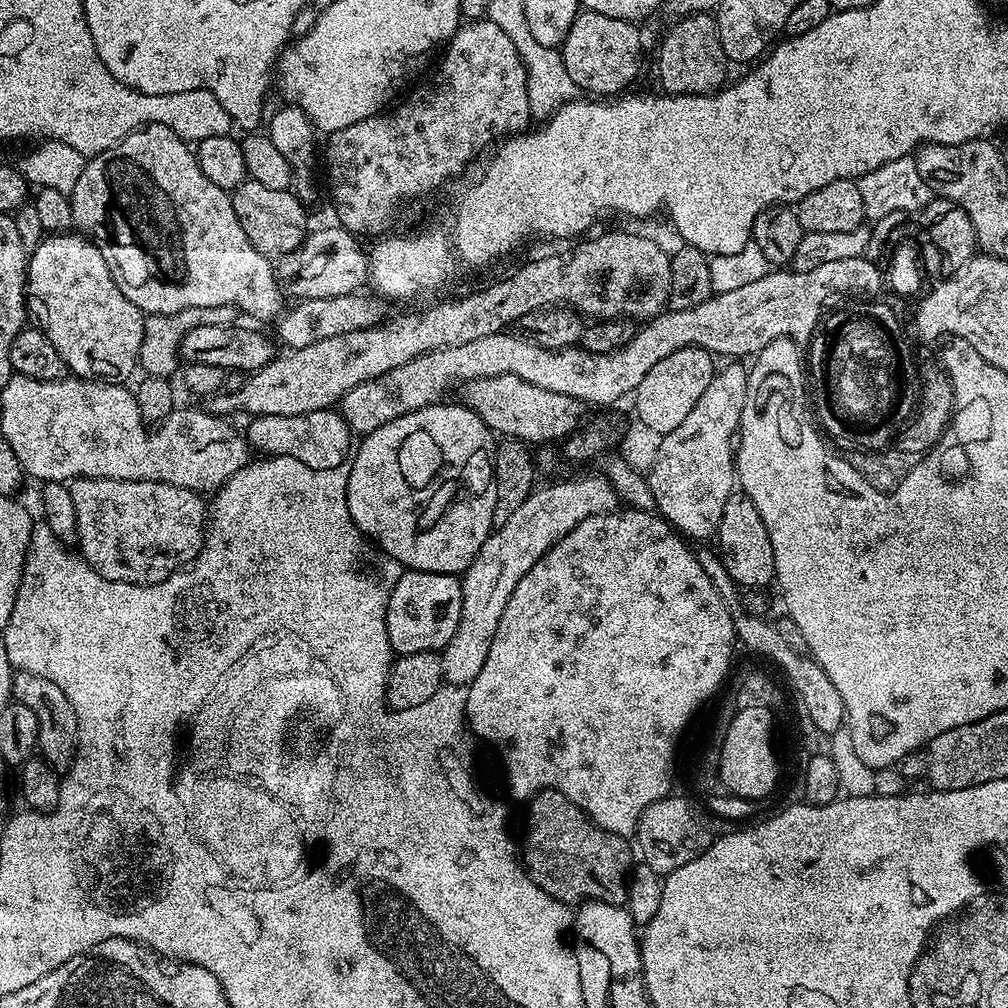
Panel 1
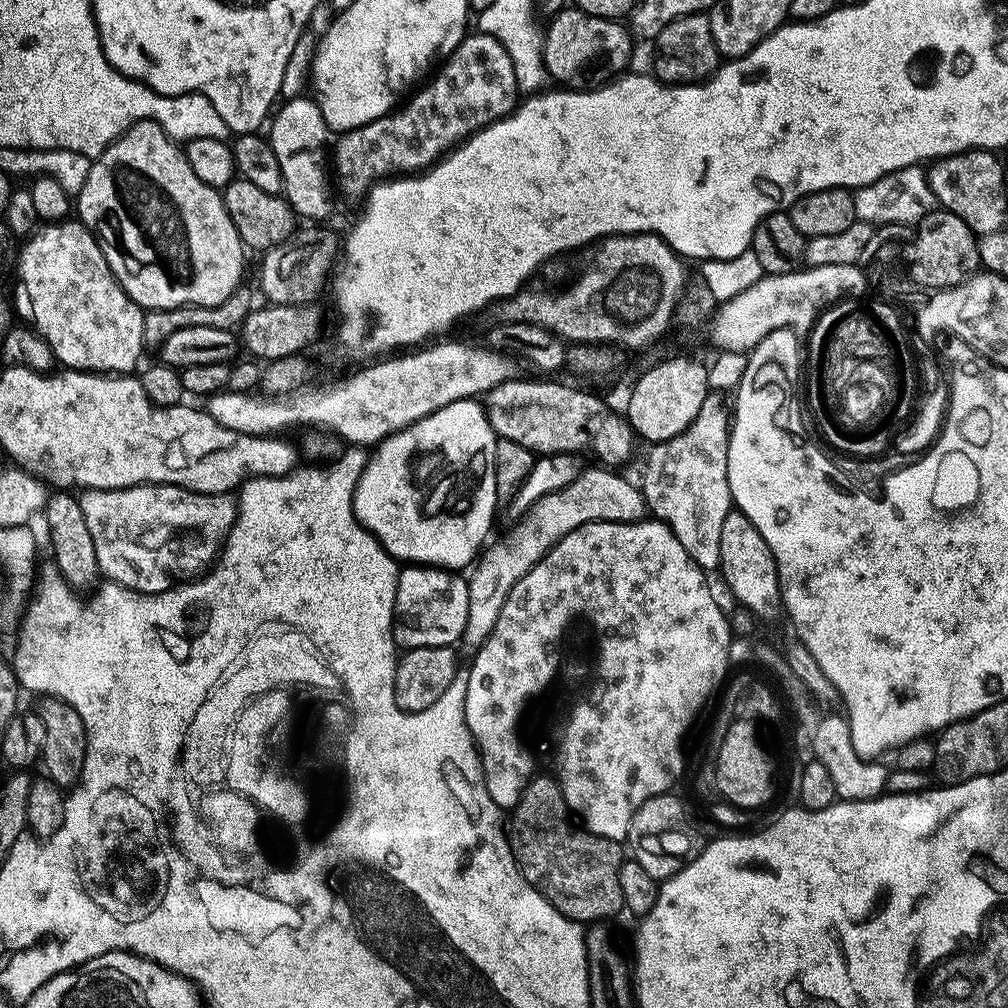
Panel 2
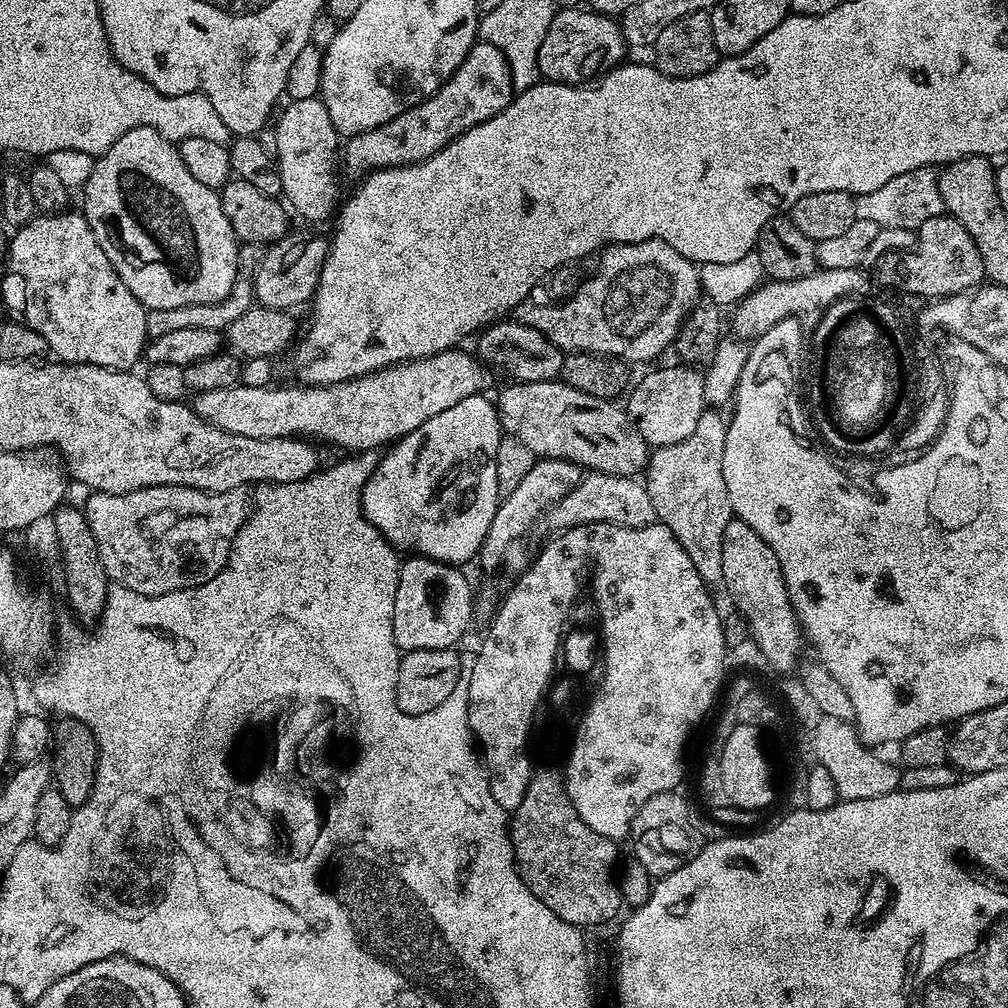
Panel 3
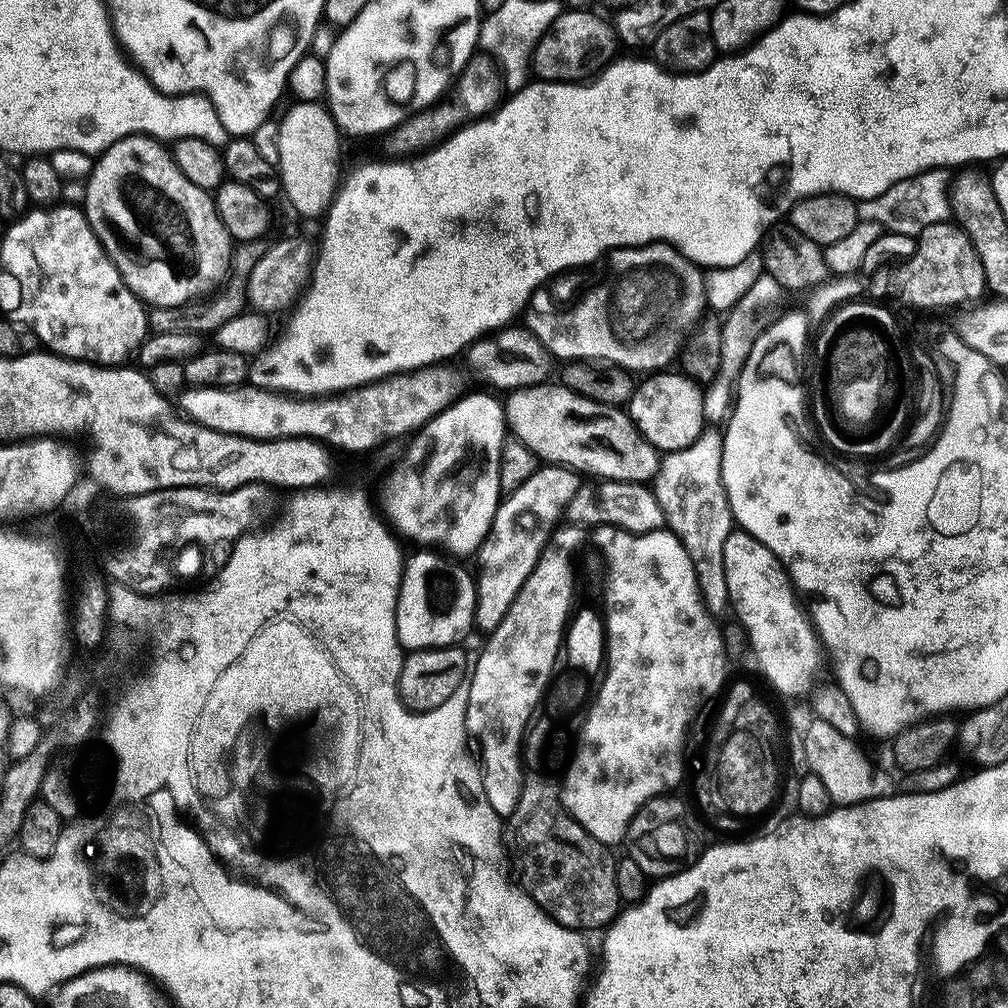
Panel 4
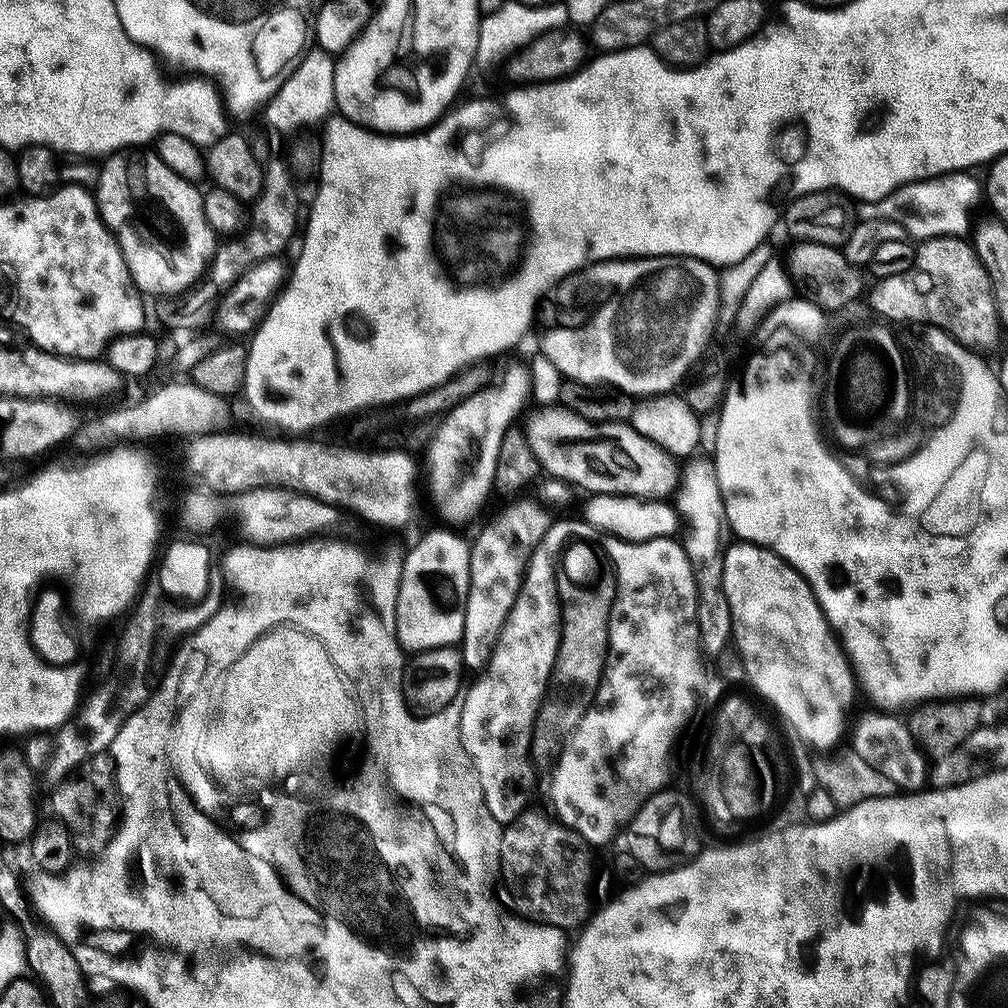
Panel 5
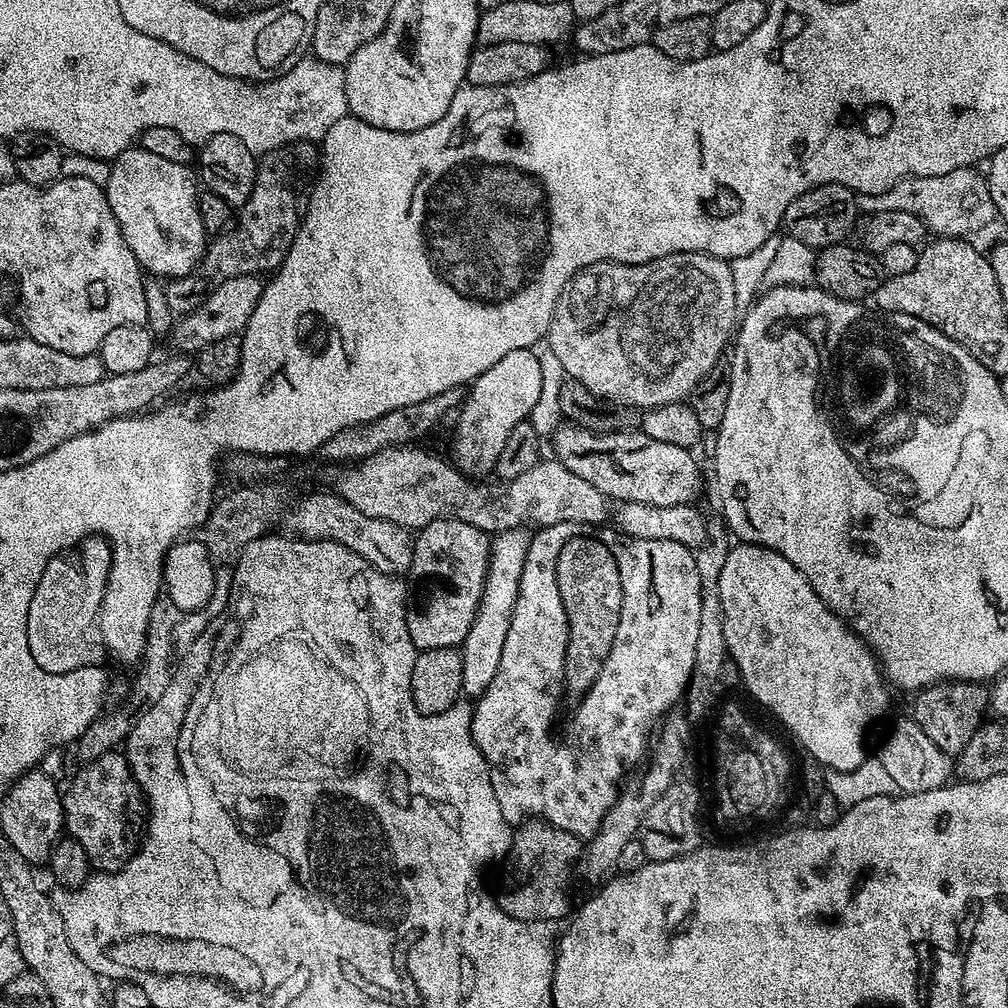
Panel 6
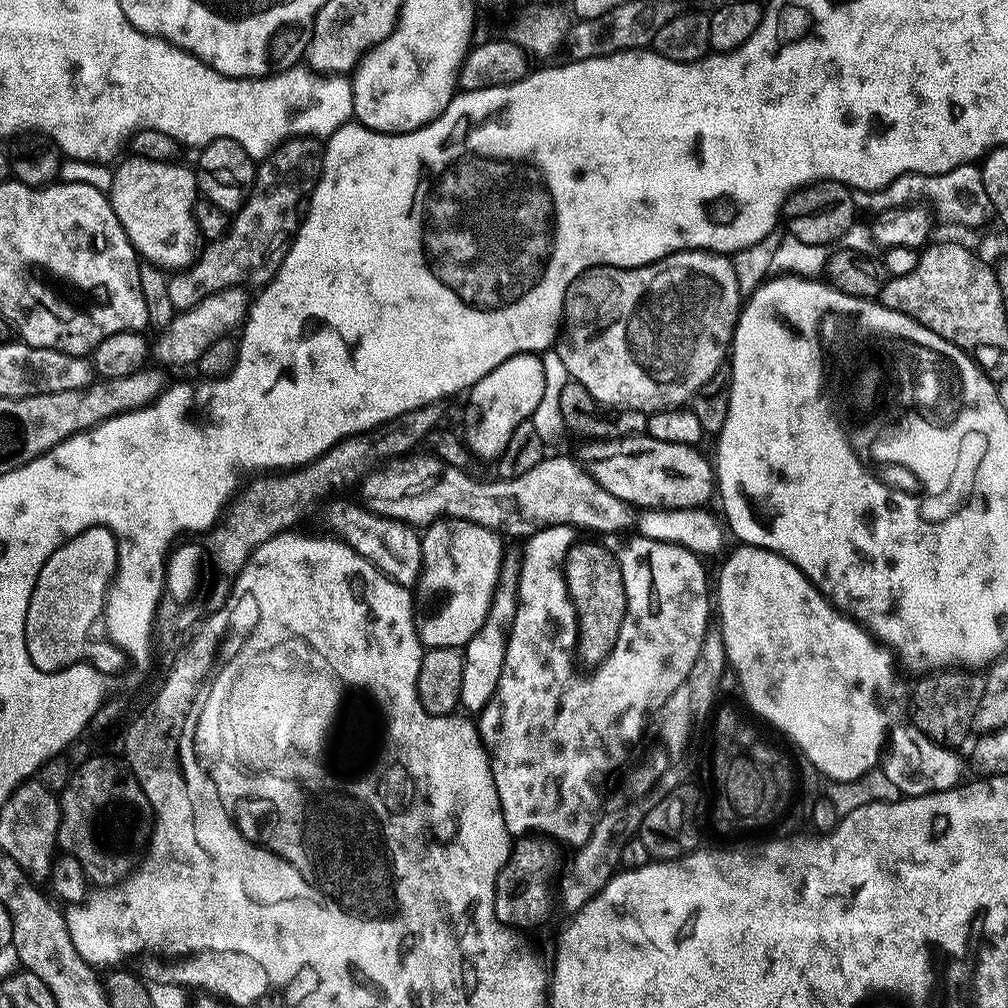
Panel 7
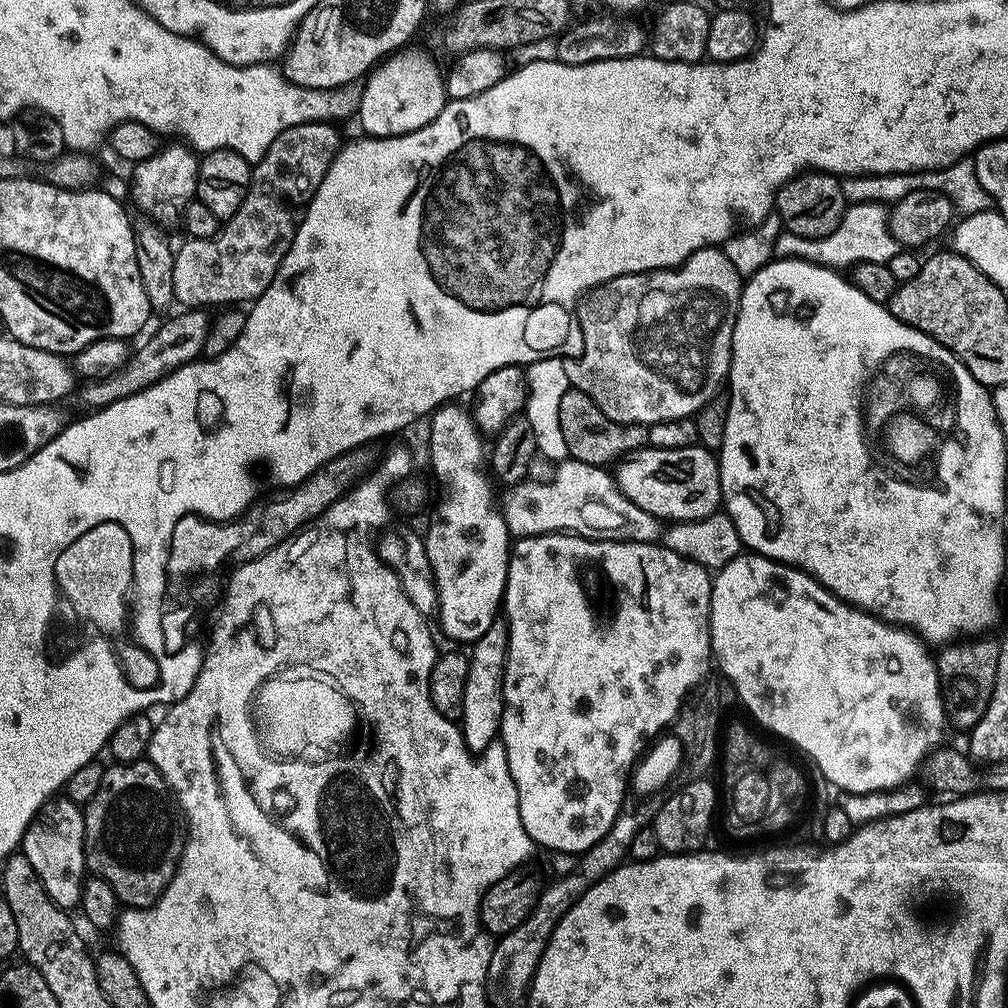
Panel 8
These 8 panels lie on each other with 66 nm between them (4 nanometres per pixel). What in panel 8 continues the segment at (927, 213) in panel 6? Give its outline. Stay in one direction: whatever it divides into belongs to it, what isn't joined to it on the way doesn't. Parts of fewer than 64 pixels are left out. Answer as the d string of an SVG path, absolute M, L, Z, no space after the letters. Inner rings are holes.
M971 159L959 160L954 166L941 168L938 172L898 172L891 176L858 176L845 179L842 183L842 194L848 204L896 204L906 194L914 190L933 188L950 198L953 209L960 214L987 212L993 207L991 198L982 190L982 182L978 182L975 163Z

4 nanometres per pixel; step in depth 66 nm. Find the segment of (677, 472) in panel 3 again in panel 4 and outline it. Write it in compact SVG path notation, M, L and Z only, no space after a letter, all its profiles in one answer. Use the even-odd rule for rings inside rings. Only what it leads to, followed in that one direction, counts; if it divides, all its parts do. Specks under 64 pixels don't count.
M705 430L694 442L690 442L690 446L677 452L663 453L660 471L654 481L654 491L658 506L662 506L664 511L667 531L678 537L690 554L704 607L716 618L724 611L727 613L730 608L726 590L724 547L726 538L734 530L732 511L722 482L723 449L723 435L716 430Z

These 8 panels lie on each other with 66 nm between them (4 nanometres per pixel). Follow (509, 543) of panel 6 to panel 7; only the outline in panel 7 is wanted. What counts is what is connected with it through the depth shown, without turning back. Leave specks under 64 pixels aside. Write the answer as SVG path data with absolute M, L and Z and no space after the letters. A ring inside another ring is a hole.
M514 554L505 555L500 564L500 577L496 580L496 592L490 602L490 610L486 614L486 620L482 626L478 626L478 632L470 642L464 645L464 669L462 670L462 694L460 703L468 700L467 711L472 714L480 714L493 703L498 678L502 678L502 666L506 662L506 646L510 638L510 630L514 626L514 614L516 613L516 591L520 581L520 556Z

